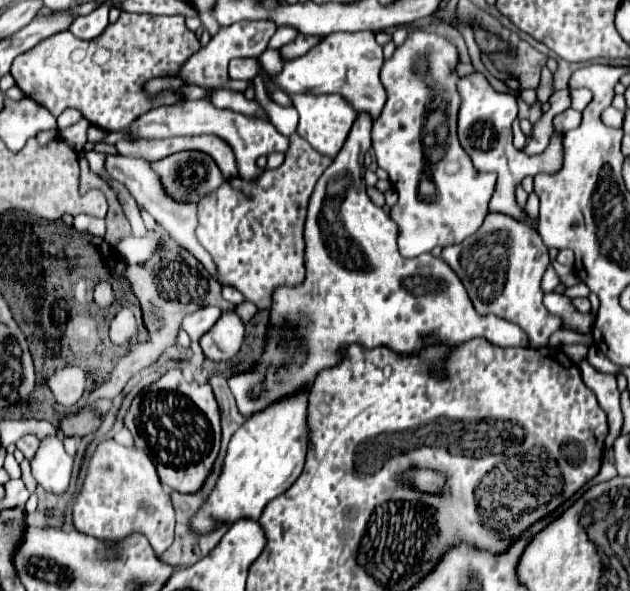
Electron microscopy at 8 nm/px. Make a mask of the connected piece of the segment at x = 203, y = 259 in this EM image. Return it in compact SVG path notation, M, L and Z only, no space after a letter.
M108 155L106 159L106 167L108 167L108 173L118 179L120 183L124 183L128 187L128 191L132 193L132 197L146 207L146 211L156 219L156 223L160 223L182 247L186 247L188 251L192 251L192 255L196 259L200 259L200 263L204 263L204 267L208 267L208 271L212 275L216 275L216 269L214 269L214 263L210 259L210 255L200 247L200 243L196 241L196 235L194 235L194 229L196 229L196 203L190 203L190 201L176 201L166 189L164 185L160 183L160 177L158 173L152 171L150 163L142 161L142 159L134 159L134 157L124 157L124 155Z

